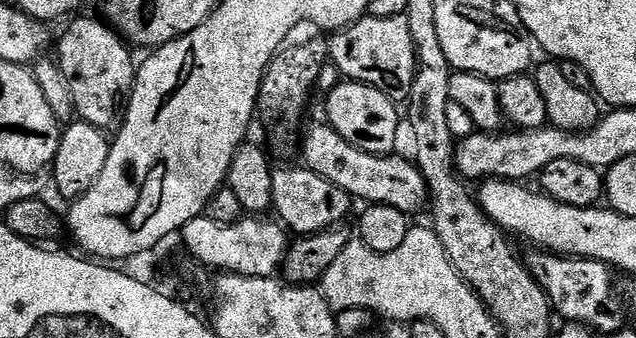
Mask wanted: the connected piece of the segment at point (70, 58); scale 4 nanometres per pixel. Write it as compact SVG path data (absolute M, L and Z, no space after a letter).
M98 20L75 21L62 34L61 41L56 41L55 59L71 86L76 115L96 128L116 130L125 120L125 109L133 92L135 63L129 53L130 45L108 23Z

